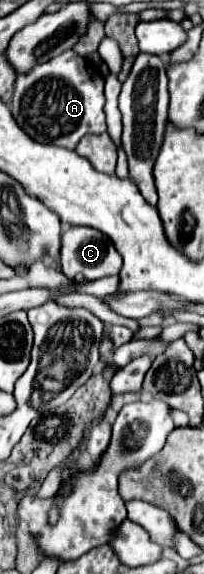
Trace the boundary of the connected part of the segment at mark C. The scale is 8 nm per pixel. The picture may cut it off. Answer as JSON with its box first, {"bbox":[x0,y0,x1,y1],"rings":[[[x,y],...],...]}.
{"bbox":[59,226,123,280],"rings":[[[75,226],[63,232],[59,264],[67,278],[83,274],[87,280],[97,280],[103,276],[117,276],[123,260],[103,232]]]}

